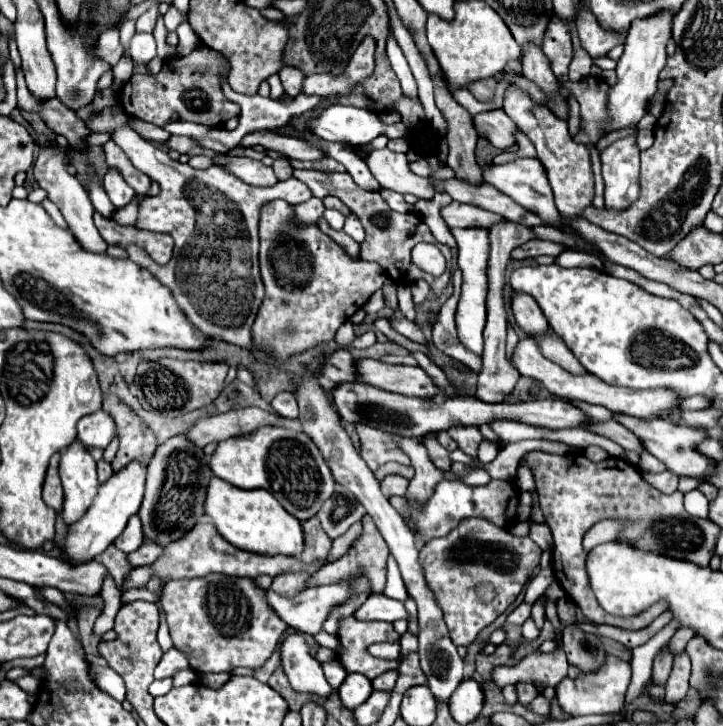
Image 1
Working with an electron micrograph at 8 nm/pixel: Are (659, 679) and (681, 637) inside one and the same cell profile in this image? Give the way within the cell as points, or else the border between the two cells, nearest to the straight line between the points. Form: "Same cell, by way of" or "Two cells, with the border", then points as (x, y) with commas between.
Two cells, with the border (667, 645), (669, 651), (671, 651), (671, 653), (674, 656)

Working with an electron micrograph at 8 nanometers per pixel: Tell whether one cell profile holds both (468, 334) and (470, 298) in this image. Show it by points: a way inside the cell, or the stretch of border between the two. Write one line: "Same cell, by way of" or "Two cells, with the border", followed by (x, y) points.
Same cell, by way of (471, 316)

